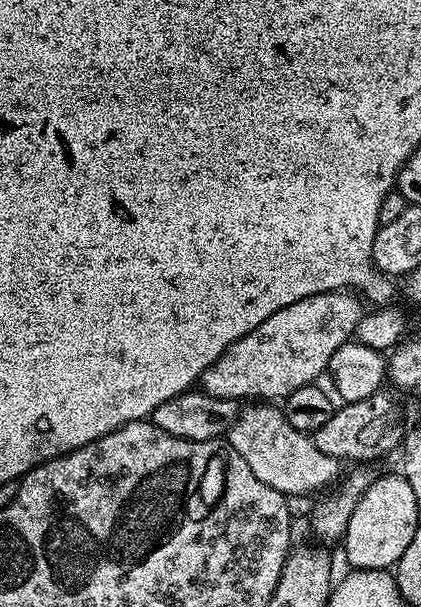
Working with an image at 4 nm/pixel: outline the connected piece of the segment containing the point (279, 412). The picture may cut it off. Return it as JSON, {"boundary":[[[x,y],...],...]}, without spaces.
{"boundary":[[[265,401],[254,402],[238,410],[236,421],[229,426],[227,442],[235,449],[235,453],[243,457],[243,461],[247,461],[251,473],[255,473],[255,477],[259,477],[263,485],[271,485],[271,489],[281,492],[286,497],[290,495],[308,496],[309,491],[317,491],[320,487],[327,486],[337,474],[338,476],[342,474],[342,464],[338,459],[327,457],[327,453],[320,451],[306,432],[295,429],[295,425],[287,421],[284,410],[280,406],[270,405]]]}

